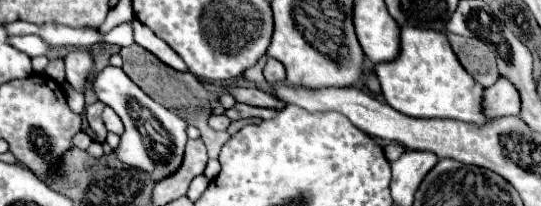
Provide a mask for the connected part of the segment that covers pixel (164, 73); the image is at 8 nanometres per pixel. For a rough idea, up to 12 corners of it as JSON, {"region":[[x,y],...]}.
{"region":[[140,45],[122,47],[124,73],[202,133],[210,159],[230,139],[208,127],[210,95],[192,73]]}

